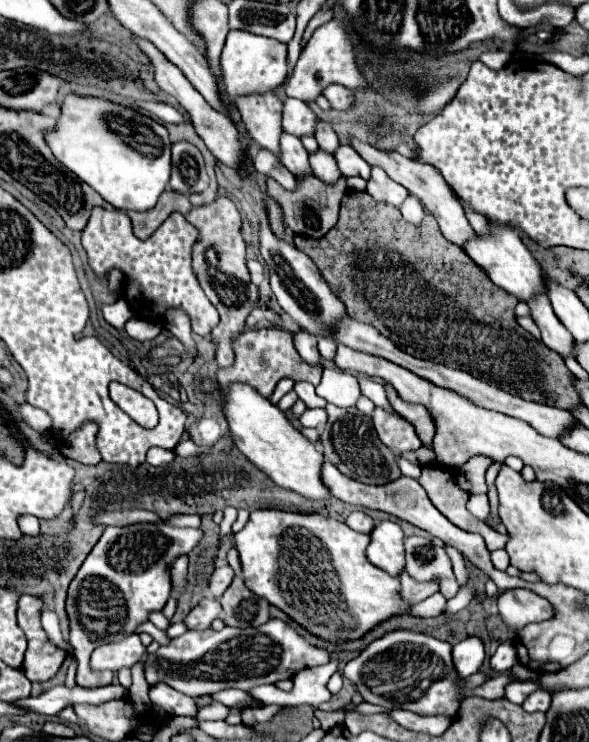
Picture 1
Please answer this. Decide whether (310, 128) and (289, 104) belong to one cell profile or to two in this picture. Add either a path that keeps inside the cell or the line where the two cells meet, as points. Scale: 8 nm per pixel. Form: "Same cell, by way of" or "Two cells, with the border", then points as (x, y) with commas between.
Same cell, by way of (302, 128)

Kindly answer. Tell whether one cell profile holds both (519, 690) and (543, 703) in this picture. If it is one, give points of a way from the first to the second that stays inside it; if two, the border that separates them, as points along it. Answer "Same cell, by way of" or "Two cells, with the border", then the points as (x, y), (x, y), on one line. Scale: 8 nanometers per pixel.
Two cells, with the border (522, 706), (522, 703), (526, 700), (526, 697), (530, 695), (530, 693), (533, 693), (534, 691), (543, 688)

